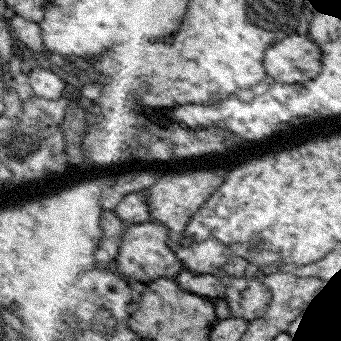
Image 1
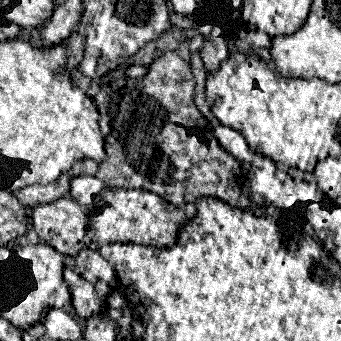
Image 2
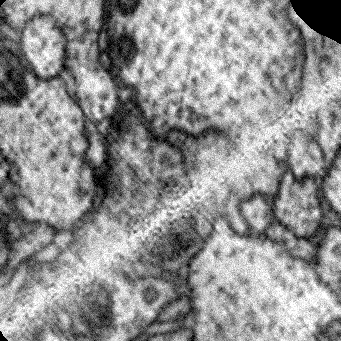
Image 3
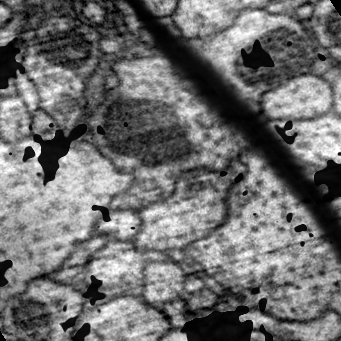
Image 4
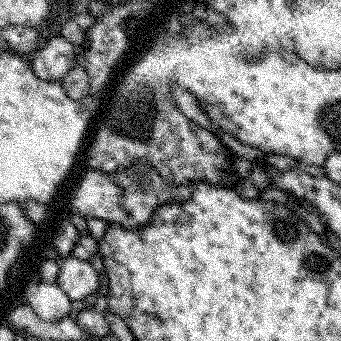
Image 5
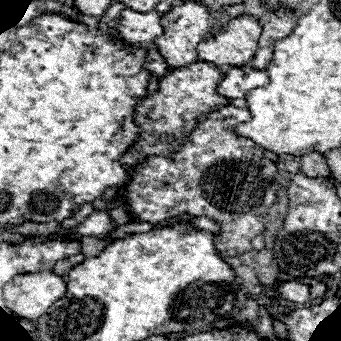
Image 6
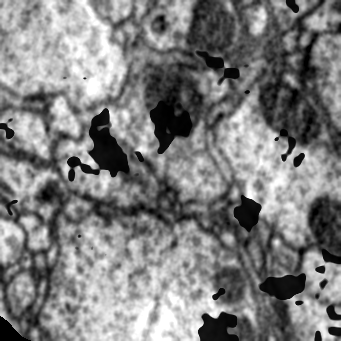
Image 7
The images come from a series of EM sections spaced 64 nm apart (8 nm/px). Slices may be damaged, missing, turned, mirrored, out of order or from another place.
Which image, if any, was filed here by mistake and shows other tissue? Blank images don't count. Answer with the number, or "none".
none

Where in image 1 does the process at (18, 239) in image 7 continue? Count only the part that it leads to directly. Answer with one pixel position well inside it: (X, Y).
(227, 334)

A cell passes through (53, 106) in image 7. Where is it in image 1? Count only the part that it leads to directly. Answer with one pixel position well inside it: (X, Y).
(134, 209)

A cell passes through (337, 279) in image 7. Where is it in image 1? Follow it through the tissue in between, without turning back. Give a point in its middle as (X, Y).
(297, 58)

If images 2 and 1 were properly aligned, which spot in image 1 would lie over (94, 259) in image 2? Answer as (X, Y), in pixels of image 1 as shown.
(189, 255)

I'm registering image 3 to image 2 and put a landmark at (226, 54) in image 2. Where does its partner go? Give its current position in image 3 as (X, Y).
(40, 223)

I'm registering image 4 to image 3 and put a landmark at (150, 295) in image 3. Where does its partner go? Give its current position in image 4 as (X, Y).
(66, 101)

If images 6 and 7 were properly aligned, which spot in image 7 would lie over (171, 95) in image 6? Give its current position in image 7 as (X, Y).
(97, 187)

